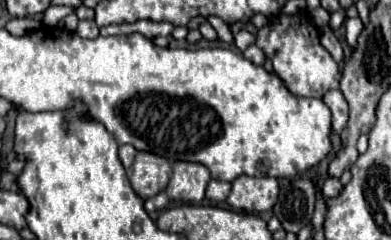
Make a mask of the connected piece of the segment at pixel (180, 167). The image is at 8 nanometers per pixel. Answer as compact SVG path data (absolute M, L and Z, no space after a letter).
M177 161L173 165L173 177L167 185L167 195L173 201L199 203L205 197L205 189L211 175L209 169L201 163Z

